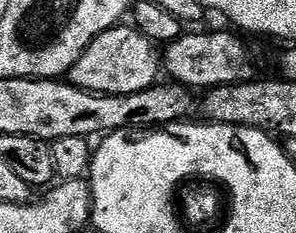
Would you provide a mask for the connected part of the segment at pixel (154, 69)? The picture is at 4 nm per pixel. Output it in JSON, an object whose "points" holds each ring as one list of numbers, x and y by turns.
{"points":[[120,23,115,28,97,35,93,43,81,55,79,62,71,69,69,80,72,85,79,89,84,89,90,93,100,93,101,95,133,95,151,88,161,77,161,53,155,42,149,40,139,29,127,23]]}

